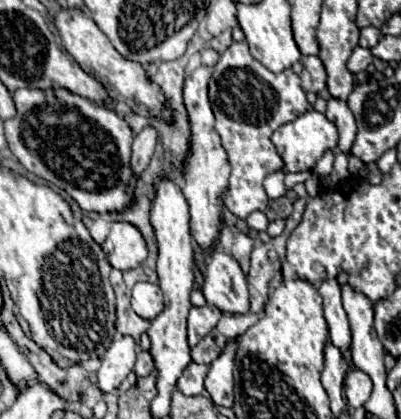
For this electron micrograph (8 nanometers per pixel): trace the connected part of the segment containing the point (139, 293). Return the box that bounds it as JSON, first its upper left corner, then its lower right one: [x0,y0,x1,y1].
[131,282,163,320]

